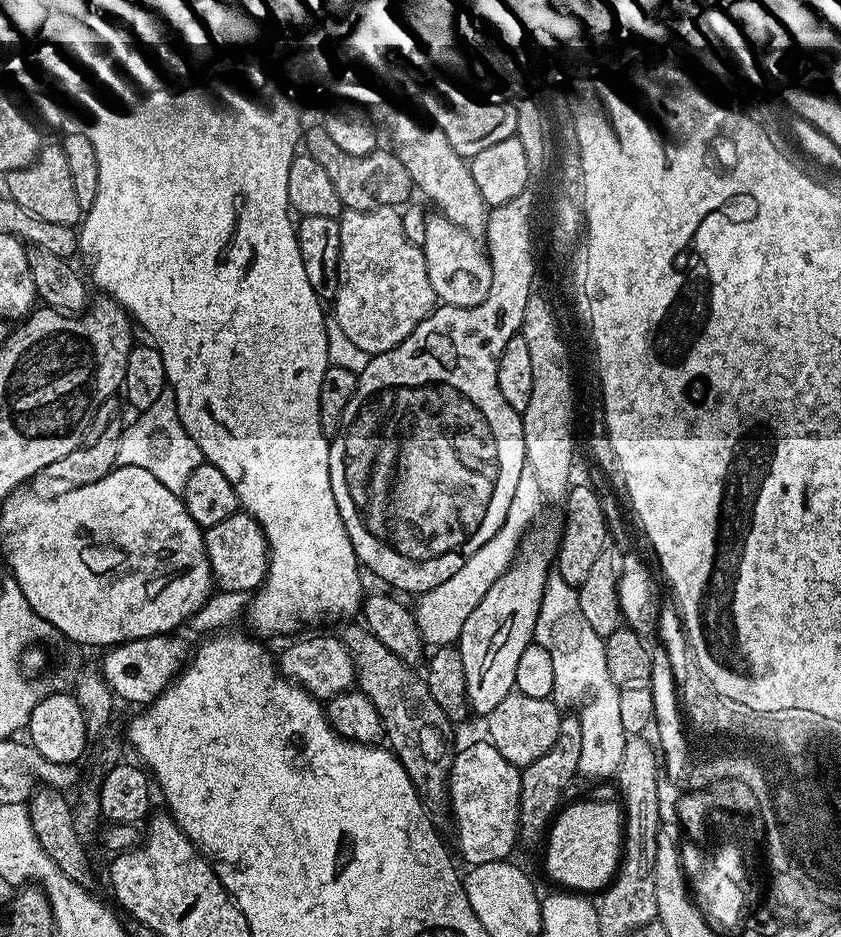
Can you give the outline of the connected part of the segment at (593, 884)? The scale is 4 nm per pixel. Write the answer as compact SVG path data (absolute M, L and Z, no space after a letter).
M580 800L577 802L577 804L572 804L563 809L553 819L551 825L550 825L550 831L547 833L546 841L548 840L548 849L544 852L544 868L546 871L548 871L548 876L552 880L557 880L558 883L561 884L561 889L564 890L572 890L568 888L577 888L578 891L584 892L580 894L592 894L588 892L592 892L597 888L597 890L603 889L605 886L612 883L612 878L616 874L616 869L620 867L620 858L622 855L622 845L624 843L624 817L622 815L622 808L619 803L613 802L611 804L608 800Z

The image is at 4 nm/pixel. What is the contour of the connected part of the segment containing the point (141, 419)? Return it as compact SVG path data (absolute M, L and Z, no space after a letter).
M165 390L149 408L135 417L132 425L125 427L118 442L119 466L142 466L142 470L150 470L166 490L177 494L183 493L186 478L194 474L194 470L202 463L202 457L194 438L186 434L182 422L178 418L176 399L171 390Z

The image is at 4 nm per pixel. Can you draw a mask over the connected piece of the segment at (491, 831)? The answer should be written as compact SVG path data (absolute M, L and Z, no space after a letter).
M487 739L457 751L448 779L448 804L465 865L498 862L513 855L520 834L520 773Z

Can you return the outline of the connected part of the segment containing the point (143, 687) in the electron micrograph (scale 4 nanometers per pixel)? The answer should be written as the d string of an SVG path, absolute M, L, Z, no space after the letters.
M169 634L152 636L148 640L127 640L124 644L107 649L103 653L102 675L112 688L112 695L123 703L125 700L128 704L140 704L136 706L147 706L158 699L165 688L180 675L189 655L187 646L178 637L179 635Z

